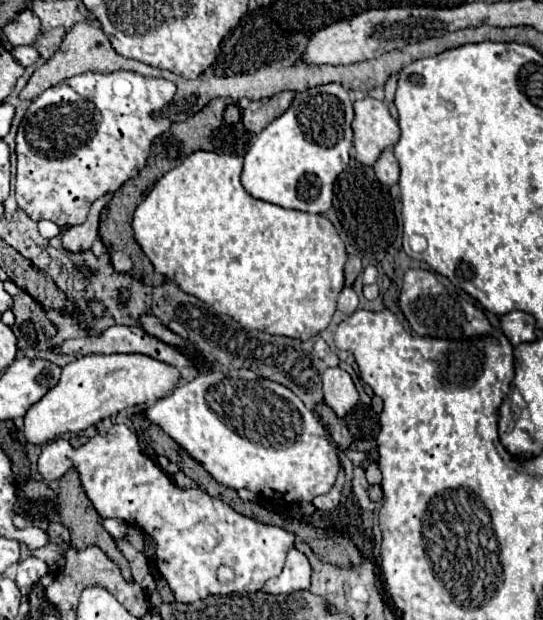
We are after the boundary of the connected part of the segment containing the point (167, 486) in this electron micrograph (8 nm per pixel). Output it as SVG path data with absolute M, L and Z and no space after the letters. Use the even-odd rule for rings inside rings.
M112 425L108 433L94 435L76 449L66 439L56 439L42 449L38 471L46 481L60 479L68 467L78 471L82 487L100 517L114 517L128 525L138 525L154 539L156 567L162 577L166 577L176 601L194 603L218 593L260 591L270 577L280 575L286 553L294 547L294 535L290 531L244 517L200 487L176 487L172 479L142 453L136 433L126 425ZM218 565L230 565L236 571L236 579L230 585L218 581Z

